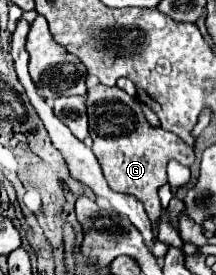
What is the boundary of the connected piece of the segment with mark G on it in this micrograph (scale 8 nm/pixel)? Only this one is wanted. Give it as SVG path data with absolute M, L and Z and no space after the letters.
M95 85L89 89L85 103L89 117L89 135L93 139L93 153L103 169L109 187L117 193L133 195L145 205L145 211L153 221L153 233L157 237L155 223L159 221L161 215L157 189L167 183L165 167L171 159L177 159L181 161L181 165L191 167L195 161L193 149L185 145L185 141L181 141L179 135L165 131L161 127L153 127L147 121L141 103L119 87Z

